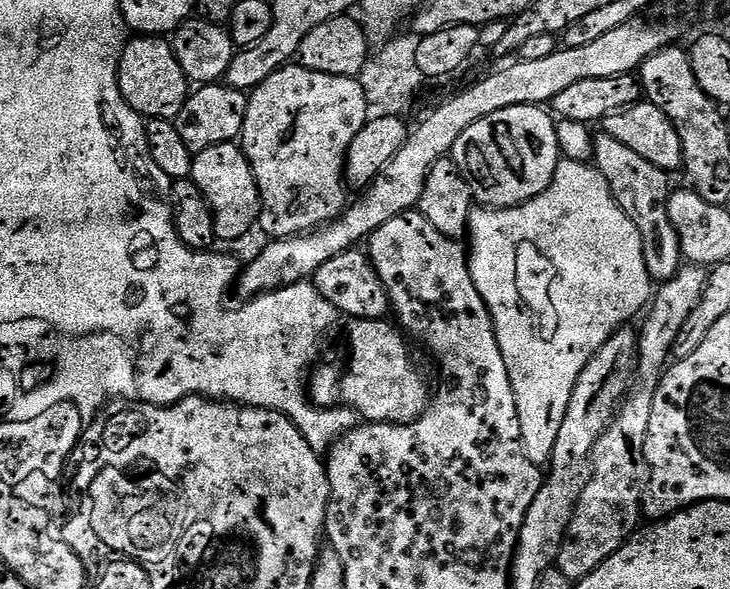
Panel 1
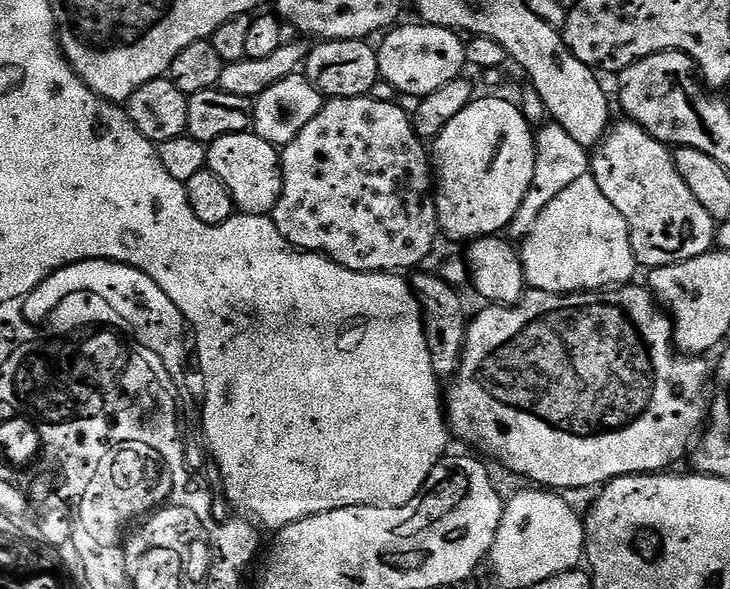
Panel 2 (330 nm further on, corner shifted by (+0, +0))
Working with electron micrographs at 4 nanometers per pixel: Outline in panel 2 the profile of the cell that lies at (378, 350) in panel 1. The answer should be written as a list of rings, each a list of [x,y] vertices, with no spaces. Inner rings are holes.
[[[629,282],[623,286],[615,288],[605,288],[595,292],[538,292],[535,290],[528,290],[524,293],[524,299],[517,302],[517,304],[509,304],[507,306],[484,306],[477,316],[471,317],[468,326],[468,341],[464,344],[464,357],[460,360],[460,370],[455,373],[452,384],[452,389],[447,389],[446,392],[446,419],[453,437],[456,436],[460,440],[465,440],[468,444],[477,444],[480,448],[485,448],[492,456],[497,456],[506,467],[512,472],[517,472],[520,476],[525,476],[526,479],[532,480],[533,485],[543,486],[548,490],[565,490],[564,488],[592,488],[603,486],[610,480],[617,480],[620,476],[634,476],[637,474],[660,474],[668,468],[671,464],[676,464],[680,459],[689,455],[690,449],[693,447],[694,441],[697,439],[698,433],[696,431],[705,427],[704,415],[709,415],[708,410],[708,383],[712,384],[714,380],[714,368],[711,364],[708,365],[707,359],[701,358],[696,354],[685,354],[678,350],[677,341],[674,339],[674,321],[667,311],[658,303],[655,296],[647,287],[641,286],[639,288],[636,282]]]

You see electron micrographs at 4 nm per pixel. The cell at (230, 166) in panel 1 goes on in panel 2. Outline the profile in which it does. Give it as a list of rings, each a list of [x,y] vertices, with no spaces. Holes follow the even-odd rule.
[[[252,130],[226,134],[208,145],[207,168],[230,189],[237,209],[246,216],[268,216],[274,210],[284,185],[284,166],[279,147],[264,141]]]

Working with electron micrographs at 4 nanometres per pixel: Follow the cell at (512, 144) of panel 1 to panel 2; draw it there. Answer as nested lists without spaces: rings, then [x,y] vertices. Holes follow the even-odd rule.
[[[488,94],[485,100],[473,99],[447,124],[430,148],[430,160],[434,165],[434,195],[436,198],[436,222],[441,233],[456,240],[471,242],[482,236],[503,233],[511,224],[518,206],[526,198],[536,173],[536,137],[533,125],[529,124],[521,109],[508,100],[499,100],[498,95]]]

